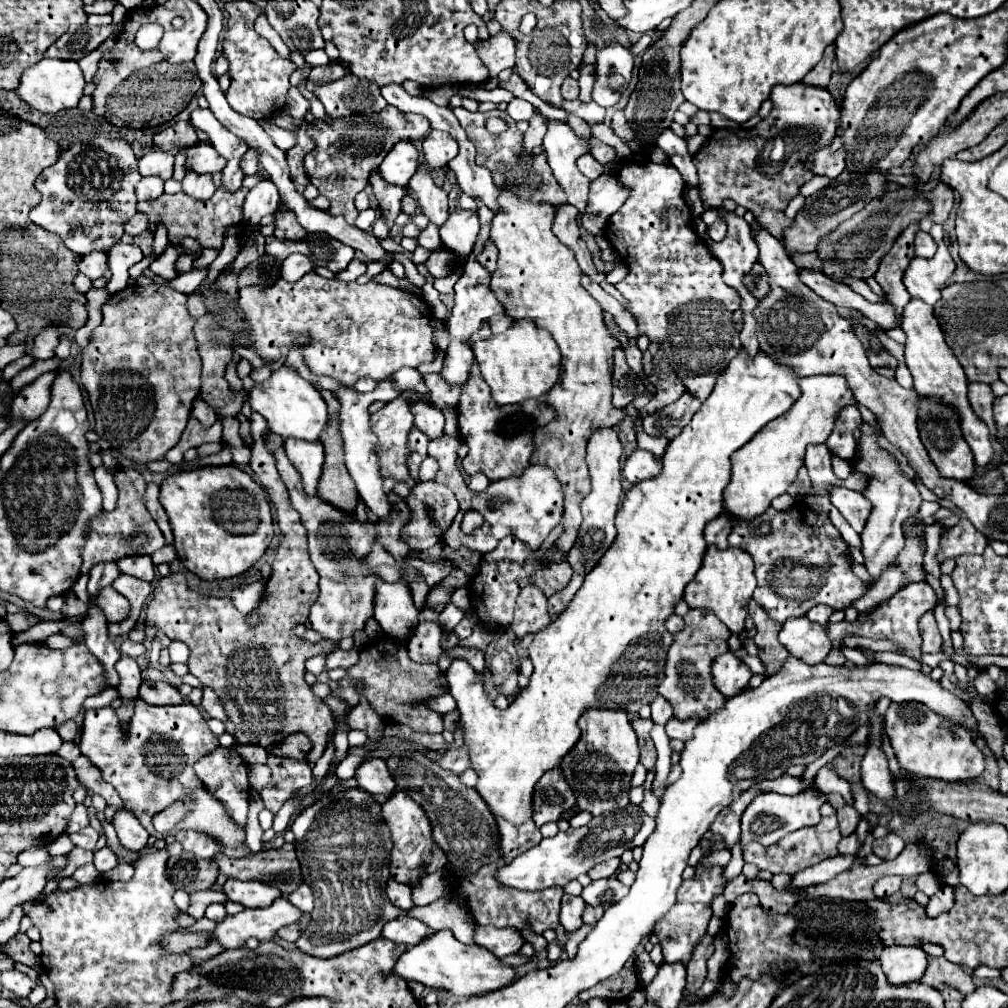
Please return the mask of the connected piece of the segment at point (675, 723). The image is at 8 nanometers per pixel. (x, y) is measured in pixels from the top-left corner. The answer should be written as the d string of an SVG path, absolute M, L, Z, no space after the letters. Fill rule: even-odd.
M671 719L667 725L665 725L665 729L667 729L667 735L671 737L671 739L681 739L681 741L687 741L687 739L691 739L691 733L693 733L693 729L695 729L695 725L697 725L699 721L697 719L687 719L687 721L679 721L679 719Z

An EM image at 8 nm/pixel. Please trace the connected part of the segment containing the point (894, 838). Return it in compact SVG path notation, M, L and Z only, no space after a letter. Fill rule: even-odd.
M889 833L889 835L883 837L883 839L875 839L875 843L873 843L873 853L875 853L877 857L881 857L883 861L887 861L887 859L895 859L895 857L903 851L903 847L905 847L903 839L901 839L899 835L895 835L895 833Z

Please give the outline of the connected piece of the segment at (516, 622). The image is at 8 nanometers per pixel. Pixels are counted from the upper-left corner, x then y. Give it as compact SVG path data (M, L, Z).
M525 587L515 605L515 619L511 623L511 629L521 639L527 633L537 633L549 625L549 613L547 613L547 597L537 587Z

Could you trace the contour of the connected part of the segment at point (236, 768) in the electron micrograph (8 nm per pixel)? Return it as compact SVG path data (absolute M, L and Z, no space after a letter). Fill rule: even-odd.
M235 741L231 747L219 747L213 753L205 755L203 759L199 759L193 769L197 773L197 777L207 785L207 789L225 803L229 815L239 823L245 825L247 823L247 807L249 807L249 781L247 781L247 763L243 761L243 757L239 755L239 743Z

